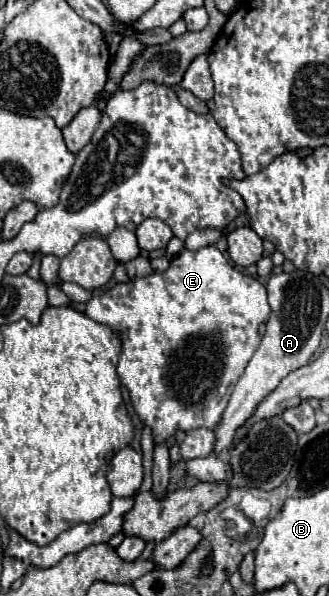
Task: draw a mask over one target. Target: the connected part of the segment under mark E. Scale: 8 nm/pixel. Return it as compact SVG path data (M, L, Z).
M204 246L196 252L190 250L182 250L176 258L170 260L168 270L164 272L154 272L150 276L142 276L136 278L132 282L126 284L116 284L110 290L106 290L100 296L94 296L88 304L86 304L86 314L100 322L100 324L108 324L114 332L120 334L122 340L122 354L120 354L120 362L118 362L118 376L120 382L128 388L130 398L132 398L132 406L138 414L138 418L152 428L152 436L154 436L154 444L164 444L170 436L176 434L176 430L194 430L194 428L214 428L220 422L220 416L230 400L230 394L238 382L238 378L242 376L248 360L252 358L252 354L256 352L256 348L260 346L260 324L264 324L268 320L270 314L270 306L268 306L268 292L266 286L260 284L256 278L252 278L250 274L244 274L240 270L236 270L234 266L230 266L230 262L224 258L224 254L216 248L216 246Z

